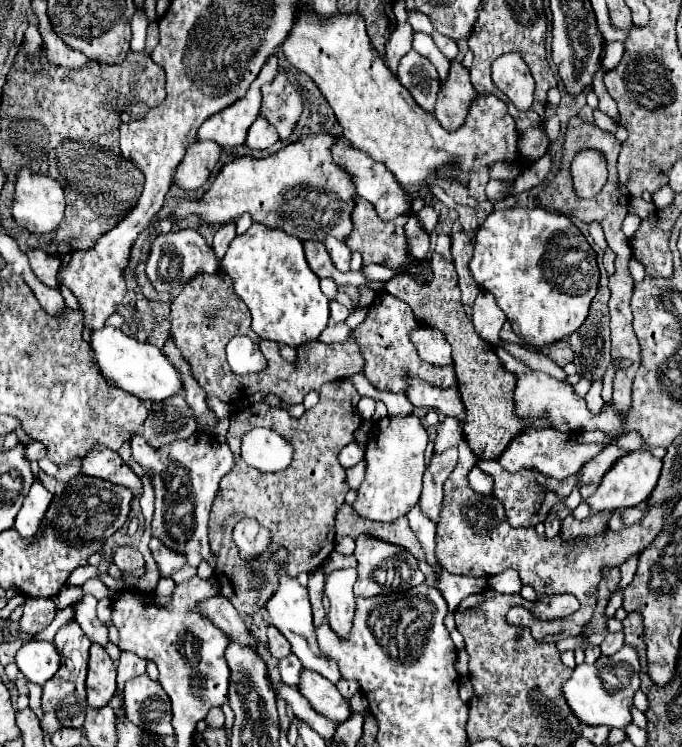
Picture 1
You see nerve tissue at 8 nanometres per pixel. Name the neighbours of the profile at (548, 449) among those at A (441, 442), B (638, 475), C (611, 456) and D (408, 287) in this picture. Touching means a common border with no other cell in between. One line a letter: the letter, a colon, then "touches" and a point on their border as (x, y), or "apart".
A: apart
B: apart
C: touches (594, 457)
D: touches (510, 442)

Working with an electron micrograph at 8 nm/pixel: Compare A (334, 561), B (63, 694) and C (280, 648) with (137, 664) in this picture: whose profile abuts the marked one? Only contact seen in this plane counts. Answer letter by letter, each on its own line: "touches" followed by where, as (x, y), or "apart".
A: apart
B: apart
C: apart

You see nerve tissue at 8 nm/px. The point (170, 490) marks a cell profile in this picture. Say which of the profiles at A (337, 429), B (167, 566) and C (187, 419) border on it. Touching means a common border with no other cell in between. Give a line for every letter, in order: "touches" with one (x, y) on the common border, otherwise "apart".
A: touches (212, 503)
B: touches (167, 546)
C: touches (167, 444)

